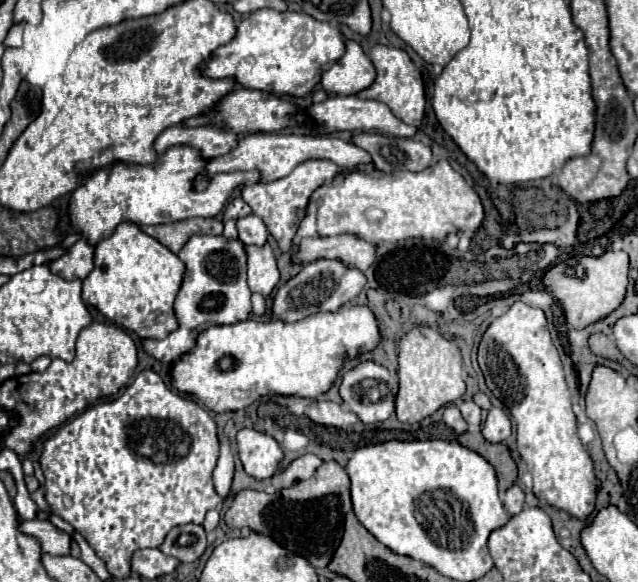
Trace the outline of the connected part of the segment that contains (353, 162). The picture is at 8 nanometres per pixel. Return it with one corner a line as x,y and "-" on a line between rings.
248,134
244,138
238,140
236,148
232,148
228,154
224,156
218,156
218,158
212,158
206,162
204,166
204,174
198,174
194,178
194,190
202,190
208,186
210,178
220,174
220,172
236,172
236,170
258,170
260,172
260,182
272,182
272,180
278,180
278,178
284,178
288,176
296,164
304,162
304,160
310,160
310,158
326,158
326,160
332,160
334,164
338,166
346,166
346,168
354,168
358,164
368,164
370,162
370,156
366,150
342,140
342,138
336,138
336,136
308,136
308,134

